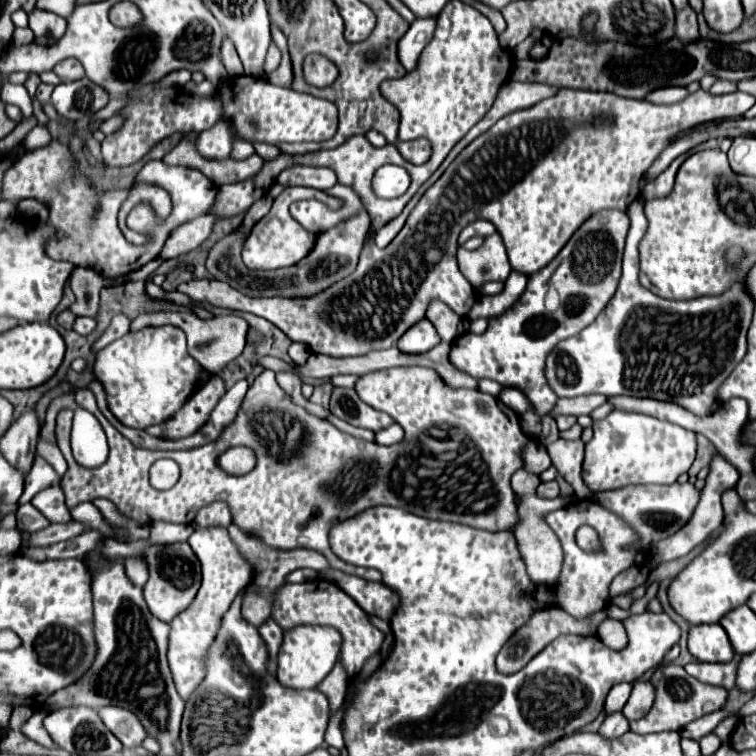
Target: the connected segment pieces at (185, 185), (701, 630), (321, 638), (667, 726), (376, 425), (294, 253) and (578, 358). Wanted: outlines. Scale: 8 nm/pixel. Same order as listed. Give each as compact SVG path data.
M151 160L151 162L147 162L138 173L138 177L140 177L140 181L148 184L157 184L157 186L165 188L171 194L173 212L167 218L167 232L165 232L167 236L171 234L173 228L181 226L183 222L207 214L207 210L211 208L211 204L215 200L215 194L217 194L217 186L211 180L207 180L207 176L203 176L199 170L183 168L183 166L169 166L163 160Z
M721 624L691 626L687 646L701 662L727 662L735 654Z
M301 624L283 632L283 644L277 654L277 680L287 688L315 688L335 666L343 638L333 626Z
M677 664L659 666L657 672L653 674L653 678L651 678L651 684L657 690L655 704L649 710L647 716L643 716L641 720L631 722L631 732L635 732L635 734L653 734L653 732L665 732L665 730L679 732L689 722L723 708L725 702L727 702L727 696L729 696L729 692L725 688L703 684L703 682L695 680L693 676L689 676L683 670L683 666L677 666Z
M333 388L333 396L331 396L331 414L353 424L359 428L367 428L373 432L379 432L391 424L395 424L395 420L385 414L379 412L371 406L367 406L353 388Z
M285 188L273 202L273 208L267 216L263 216L251 230L245 248L243 248L243 262L247 268L253 270L273 270L273 268L283 268L283 266L293 266L297 264L301 258L307 256L307 252L311 252L313 244L315 244L316 235L308 232L297 222L293 220L293 216L289 214L289 206L295 200L309 200L315 198L319 202L323 202L329 208L341 208L343 200L329 196L325 192L319 190L311 190L311 188Z
M633 201L627 214L630 228L619 288L593 324L581 330L579 336L559 342L549 352L545 378L559 398L585 394L603 394L607 398L619 394L649 396L683 404L683 408L697 416L707 416L711 414L711 404L715 402L719 386L747 352L747 330L755 304L743 280L721 296L695 300L665 300L645 290L637 278L637 246L648 228L644 201Z

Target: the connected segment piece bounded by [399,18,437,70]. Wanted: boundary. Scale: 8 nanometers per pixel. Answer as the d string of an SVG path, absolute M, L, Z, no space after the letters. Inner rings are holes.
M425 18L409 26L407 34L399 40L399 60L405 64L405 70L413 70L419 54L425 44L431 42L433 32L437 28L437 18Z

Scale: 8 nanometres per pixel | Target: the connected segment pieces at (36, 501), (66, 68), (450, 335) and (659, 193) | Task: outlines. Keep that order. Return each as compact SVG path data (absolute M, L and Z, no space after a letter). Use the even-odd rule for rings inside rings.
M59 484L45 488L43 492L37 492L31 500L31 504L41 510L51 522L71 522L71 514L69 508L65 506L65 496Z
M67 58L67 60L61 60L55 68L53 68L53 72L61 78L61 82L69 82L69 80L79 80L79 78L83 78L85 76L85 70L83 70L83 66L81 66L81 62L79 60L75 60L75 58Z
M431 300L429 306L427 306L427 314L425 316L431 320L431 324L435 326L437 334L441 336L441 340L445 340L445 342L453 342L455 340L461 316L457 316L445 302Z
M683 154L679 158L675 158L667 170L663 170L655 180L645 182L643 186L643 198L645 200L653 200L653 198L665 198L669 196L669 192L673 190L673 180L677 174L677 168L683 164Z

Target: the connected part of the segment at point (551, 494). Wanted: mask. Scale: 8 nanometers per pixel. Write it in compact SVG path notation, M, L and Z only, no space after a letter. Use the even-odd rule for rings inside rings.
M553 480L553 482L541 482L537 486L537 496L541 498L557 498L559 496L559 484Z

